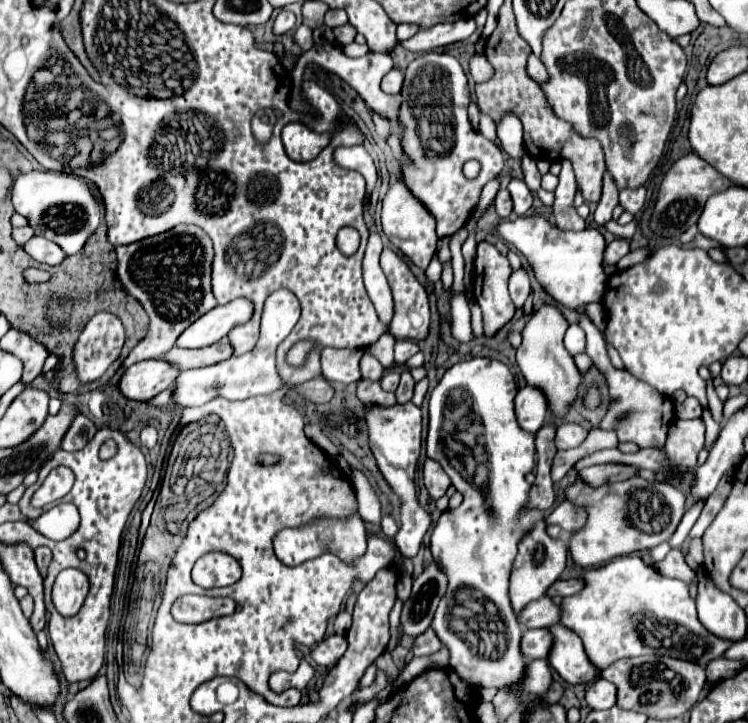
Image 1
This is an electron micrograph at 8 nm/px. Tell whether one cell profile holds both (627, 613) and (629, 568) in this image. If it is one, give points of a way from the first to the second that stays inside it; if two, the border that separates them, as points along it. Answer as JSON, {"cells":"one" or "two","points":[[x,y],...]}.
{"cells":"one","points":[[628,591]]}

